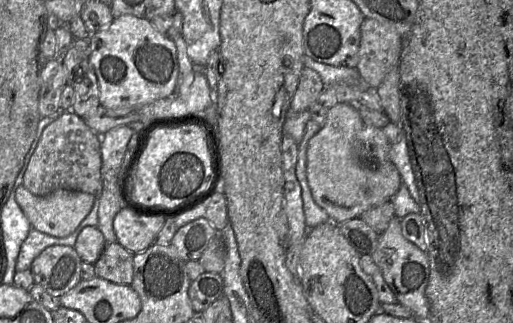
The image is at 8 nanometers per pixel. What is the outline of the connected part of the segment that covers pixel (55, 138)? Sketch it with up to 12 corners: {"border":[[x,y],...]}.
{"border":[[73,110],[43,130],[24,172],[37,196],[99,197],[102,135]]}

